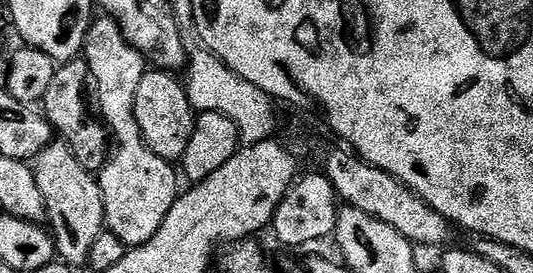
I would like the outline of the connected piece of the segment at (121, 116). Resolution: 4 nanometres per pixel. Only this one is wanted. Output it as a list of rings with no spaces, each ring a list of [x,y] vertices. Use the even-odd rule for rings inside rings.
[[[109,17],[95,18],[90,24],[90,31],[86,35],[84,58],[90,67],[90,77],[93,80],[92,87],[98,90],[98,111],[102,114],[101,122],[112,136],[112,154],[109,161],[103,165],[97,176],[98,184],[104,197],[104,213],[106,214],[106,227],[124,241],[127,248],[140,247],[152,241],[156,237],[156,231],[168,217],[168,209],[178,199],[180,186],[178,187],[179,172],[171,160],[164,157],[156,157],[152,149],[144,141],[140,133],[140,125],[136,125],[136,89],[140,89],[140,81],[146,76],[148,64],[132,45],[124,37],[124,33],[118,28],[116,20]]]

